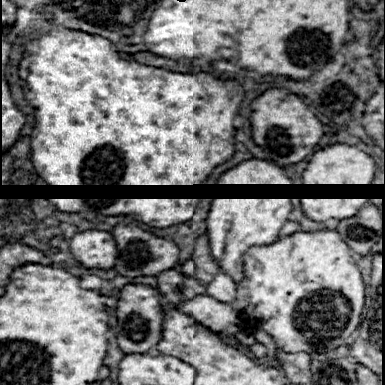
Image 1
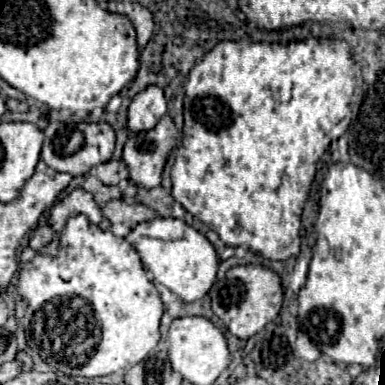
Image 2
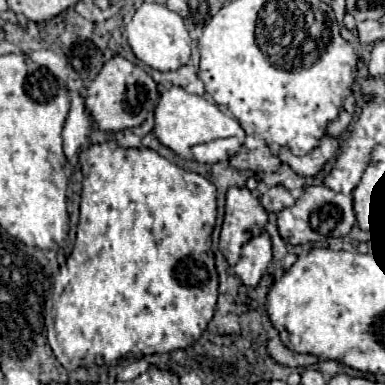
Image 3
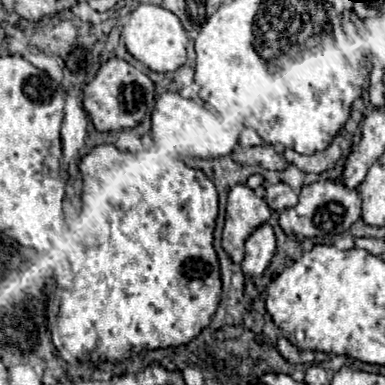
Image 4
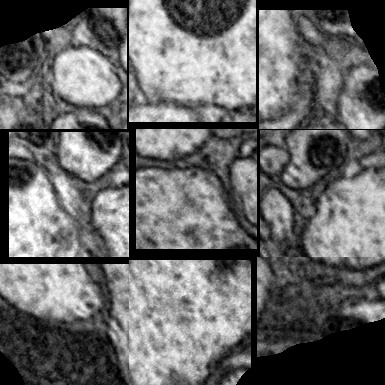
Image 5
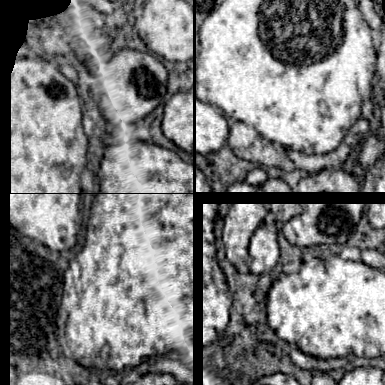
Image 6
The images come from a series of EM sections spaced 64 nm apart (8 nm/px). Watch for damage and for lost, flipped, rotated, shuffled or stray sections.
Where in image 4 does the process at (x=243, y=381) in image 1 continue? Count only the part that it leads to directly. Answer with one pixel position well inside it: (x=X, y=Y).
(x=382, y=127)

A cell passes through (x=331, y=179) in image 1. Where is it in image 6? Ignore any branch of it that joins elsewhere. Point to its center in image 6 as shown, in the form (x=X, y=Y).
(x=168, y=26)

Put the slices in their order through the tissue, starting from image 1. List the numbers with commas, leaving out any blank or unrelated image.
1, 2, 3, 4, 5, 6

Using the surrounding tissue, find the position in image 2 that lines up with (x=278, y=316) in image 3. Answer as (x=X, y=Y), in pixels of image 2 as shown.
(x=132, y=55)

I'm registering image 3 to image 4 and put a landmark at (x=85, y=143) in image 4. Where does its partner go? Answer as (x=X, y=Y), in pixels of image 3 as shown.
(x=88, y=140)

